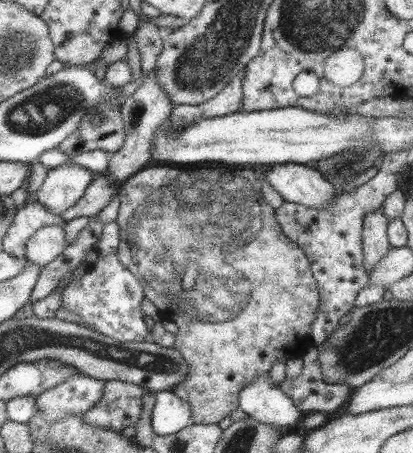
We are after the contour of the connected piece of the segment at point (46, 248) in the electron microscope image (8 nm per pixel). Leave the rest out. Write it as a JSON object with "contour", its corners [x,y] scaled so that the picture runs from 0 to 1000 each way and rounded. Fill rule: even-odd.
{"contour":[[[126,497],[99,506],[68,539],[65,570],[111,589],[165,550],[157,497]]]}

